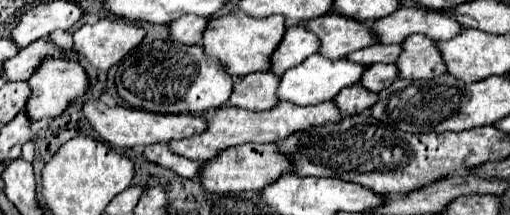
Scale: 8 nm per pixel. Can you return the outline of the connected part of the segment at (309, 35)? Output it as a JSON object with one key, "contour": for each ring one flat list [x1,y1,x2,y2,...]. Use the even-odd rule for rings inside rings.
{"contour":[[294,25,286,31,280,47,276,49,272,57,272,71,276,75,282,75,286,69,302,63,306,57,314,55,318,49,320,49,318,37,314,37,314,33,306,29,304,25]]}

